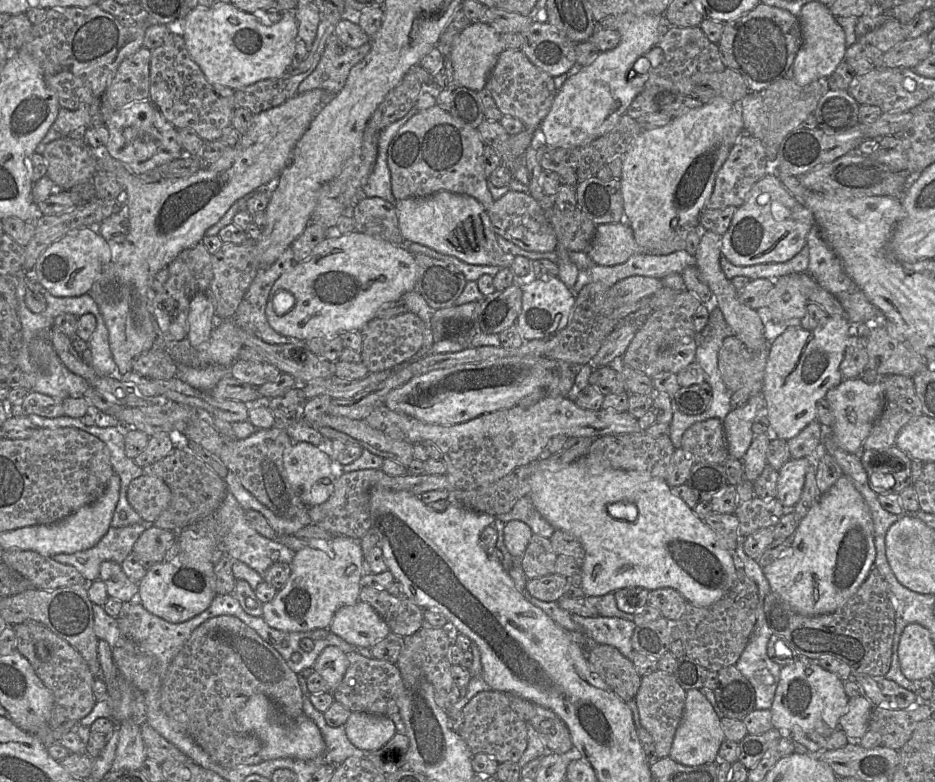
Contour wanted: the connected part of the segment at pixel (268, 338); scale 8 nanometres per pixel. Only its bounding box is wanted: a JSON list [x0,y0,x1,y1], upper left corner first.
[243,247,300,344]

